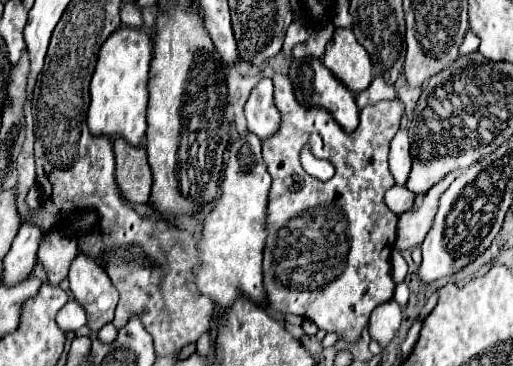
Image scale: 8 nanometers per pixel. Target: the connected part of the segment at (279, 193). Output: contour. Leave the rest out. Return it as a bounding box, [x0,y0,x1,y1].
[263,73,403,341]

